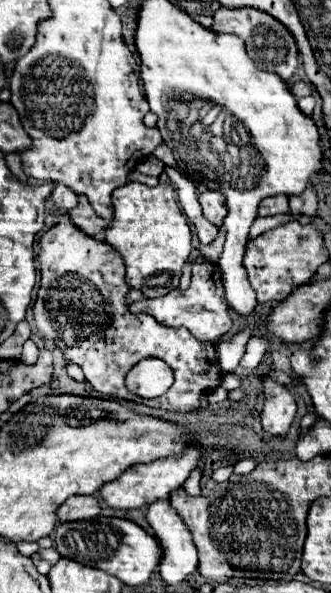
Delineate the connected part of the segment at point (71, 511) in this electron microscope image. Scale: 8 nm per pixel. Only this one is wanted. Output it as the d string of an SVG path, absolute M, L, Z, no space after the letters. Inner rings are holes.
M69 497L69 501L65 501L57 509L57 519L59 519L59 523L81 521L81 519L97 517L99 511L101 511L101 507L95 497Z

